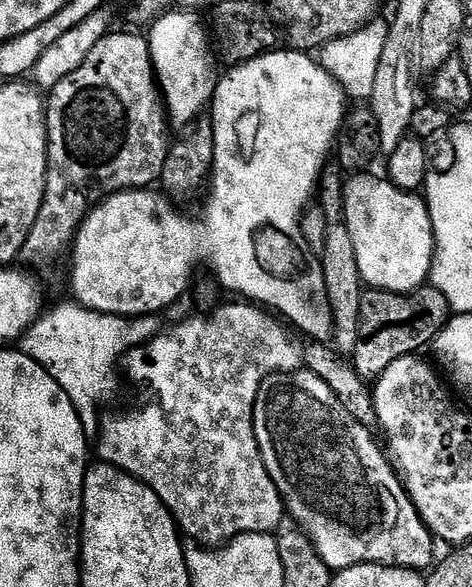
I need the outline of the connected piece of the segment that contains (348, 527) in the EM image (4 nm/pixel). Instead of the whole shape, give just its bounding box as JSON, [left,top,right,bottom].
[255,372,437,570]

